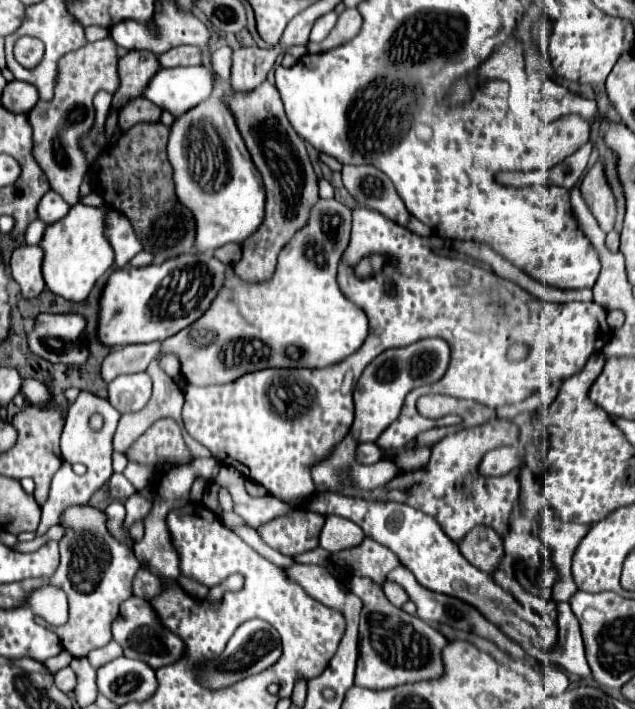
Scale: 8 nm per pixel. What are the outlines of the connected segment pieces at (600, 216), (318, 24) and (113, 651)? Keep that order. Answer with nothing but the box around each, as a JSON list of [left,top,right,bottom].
[[581,159,617,233],[311,11,337,41],[87,641,123,669]]

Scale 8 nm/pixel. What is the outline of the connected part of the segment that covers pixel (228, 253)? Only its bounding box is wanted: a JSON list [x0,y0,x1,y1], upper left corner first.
[215,243,241,265]

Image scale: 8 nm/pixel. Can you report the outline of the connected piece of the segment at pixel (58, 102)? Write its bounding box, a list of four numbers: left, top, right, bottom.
[27,39,117,205]

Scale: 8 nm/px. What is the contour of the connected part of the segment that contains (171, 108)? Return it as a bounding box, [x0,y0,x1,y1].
[143,67,213,117]

